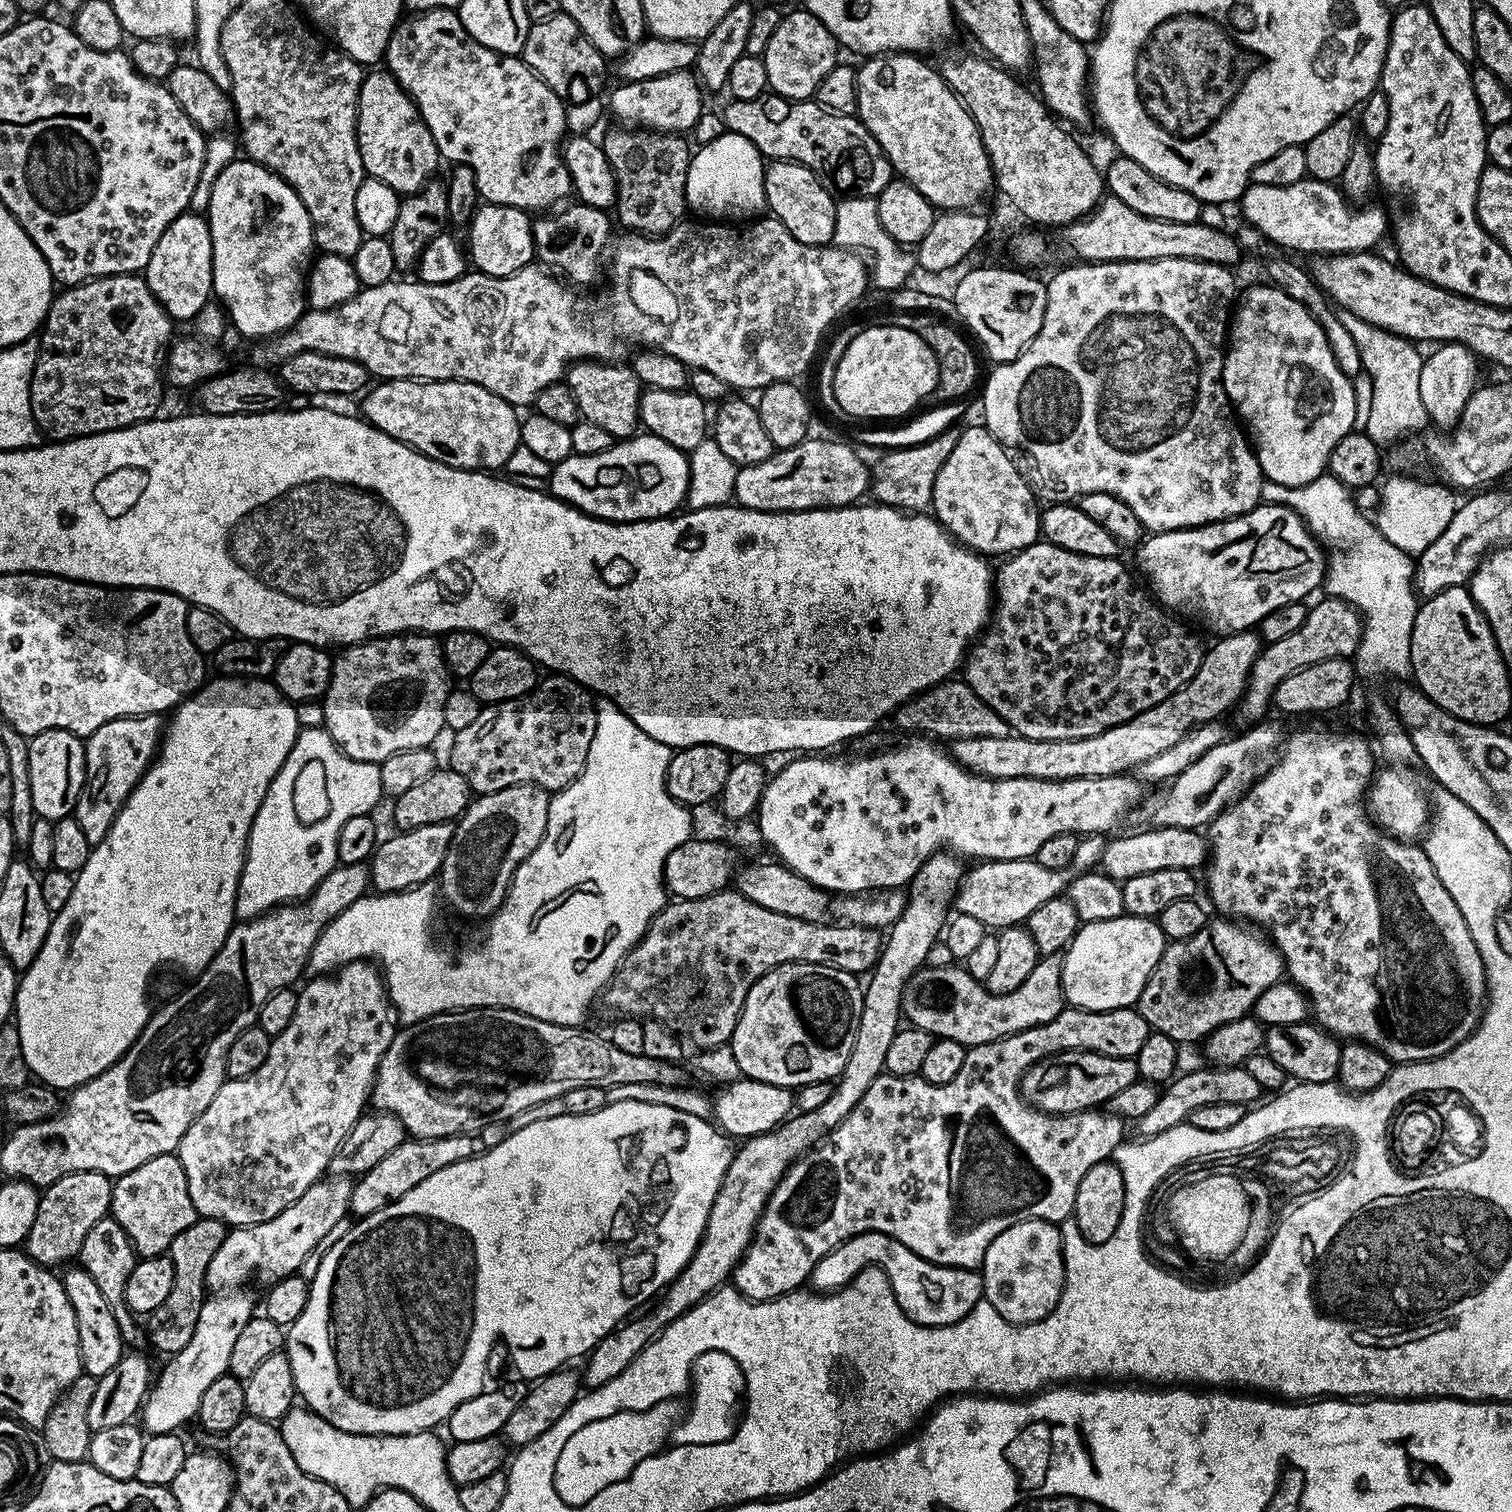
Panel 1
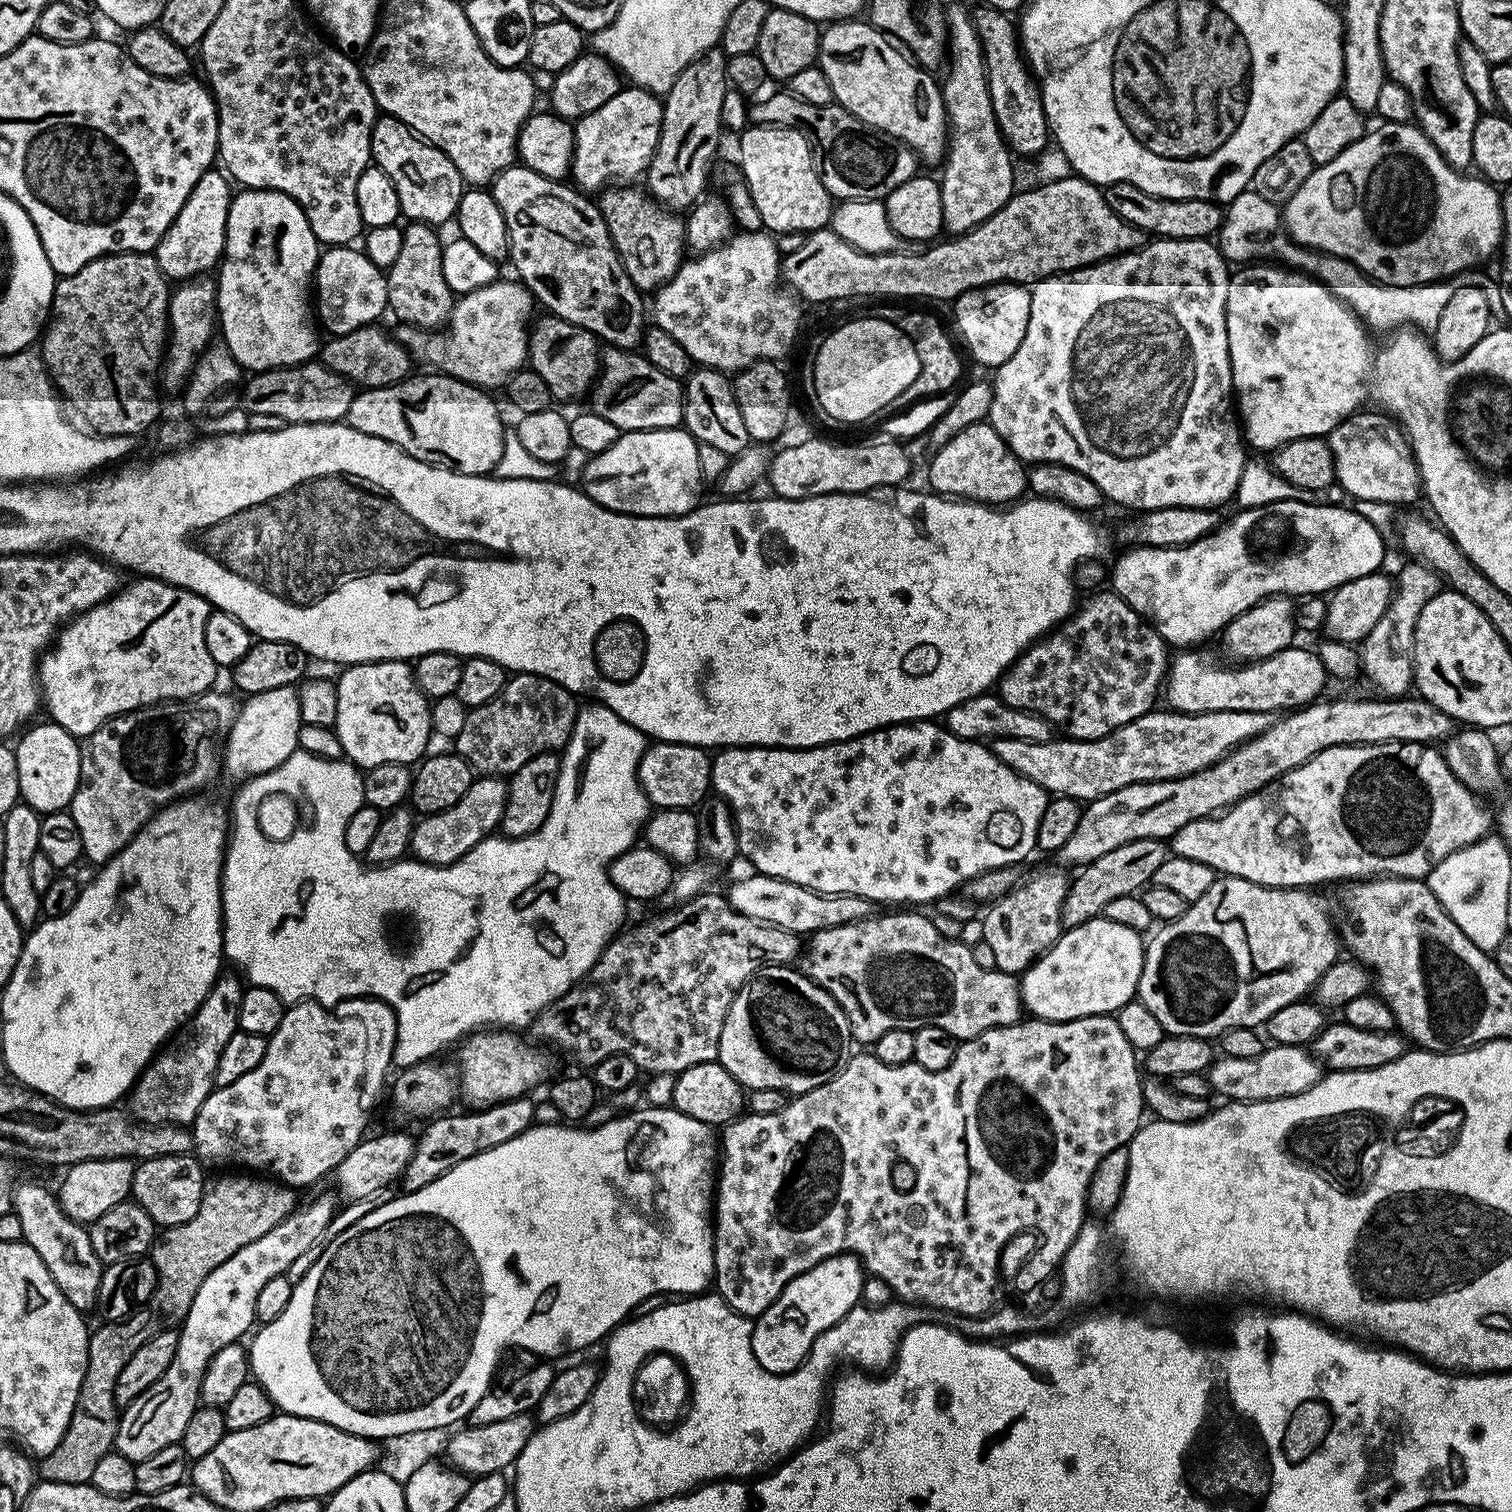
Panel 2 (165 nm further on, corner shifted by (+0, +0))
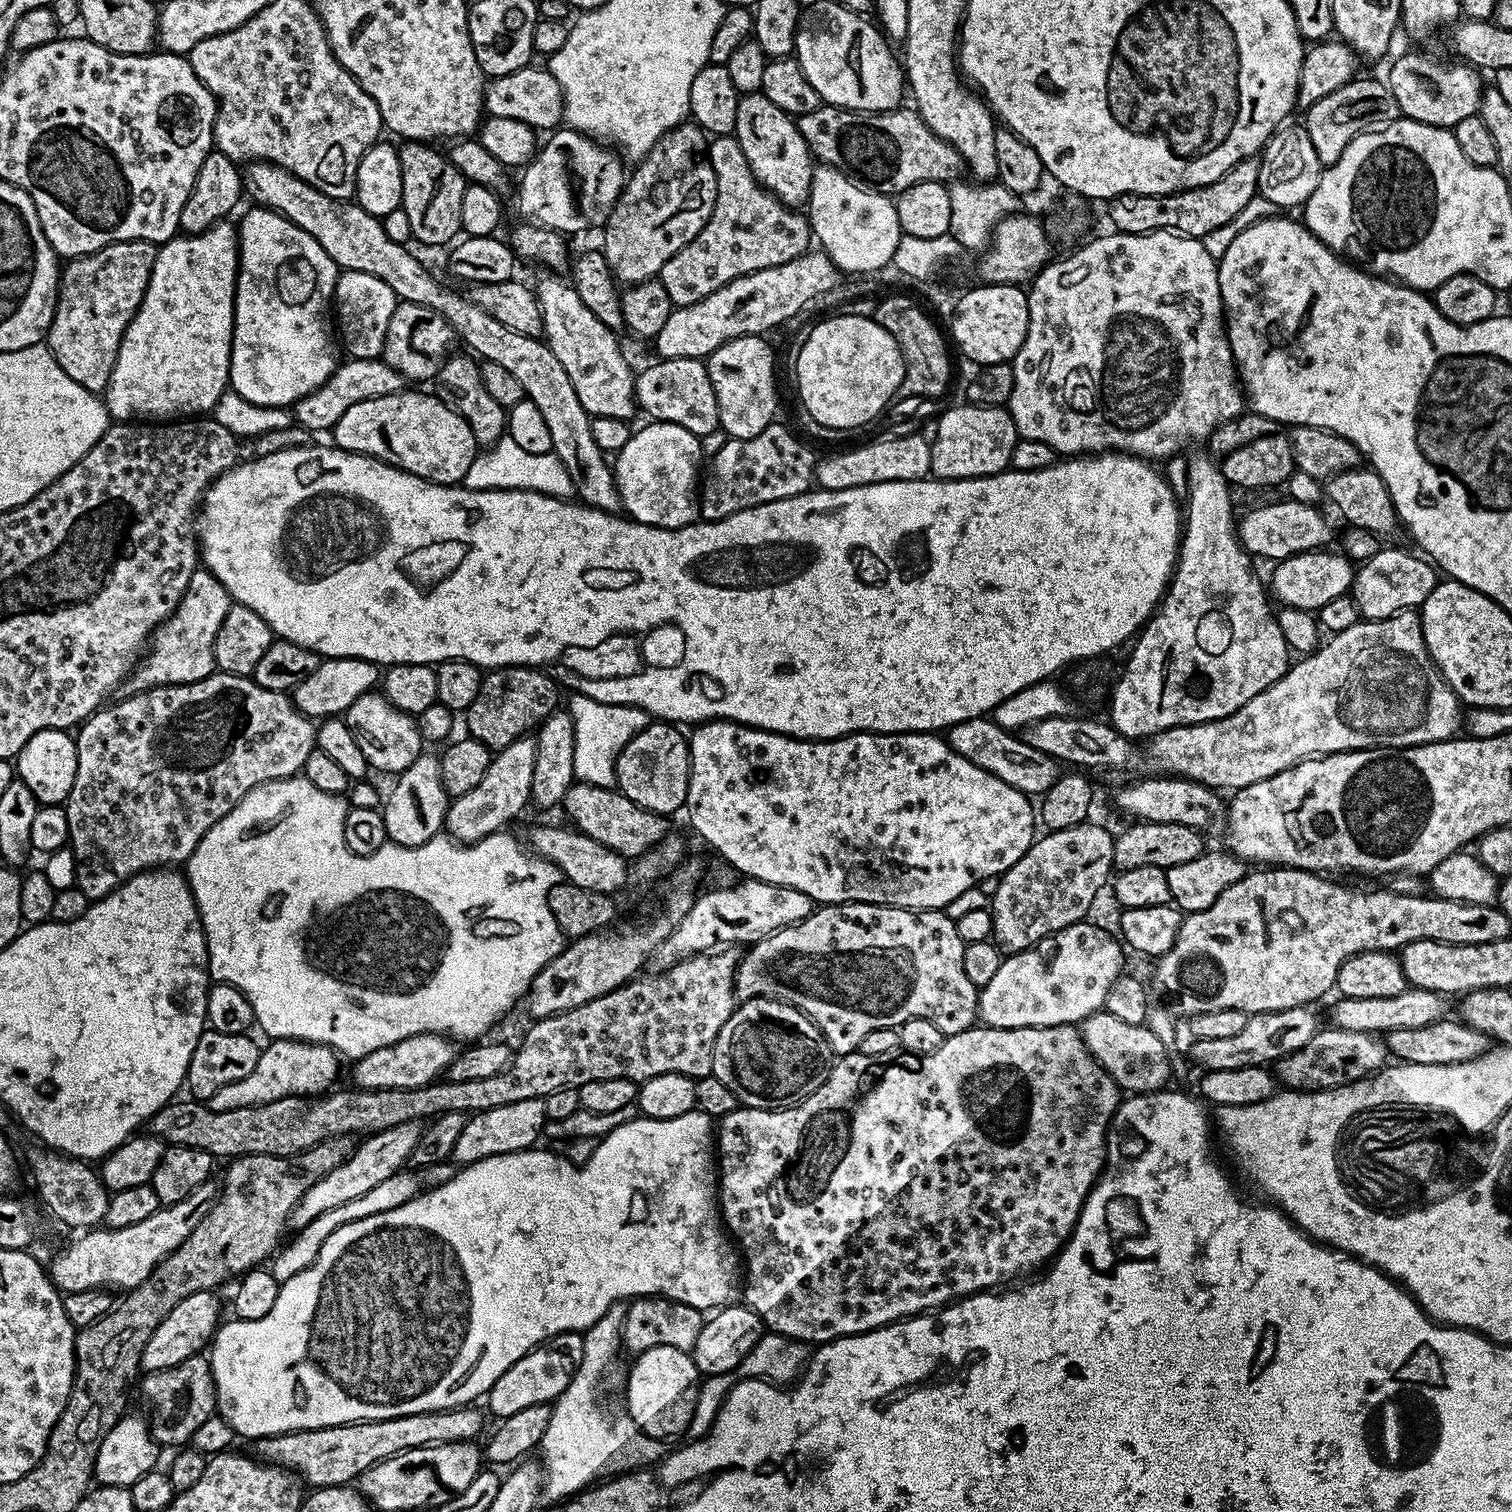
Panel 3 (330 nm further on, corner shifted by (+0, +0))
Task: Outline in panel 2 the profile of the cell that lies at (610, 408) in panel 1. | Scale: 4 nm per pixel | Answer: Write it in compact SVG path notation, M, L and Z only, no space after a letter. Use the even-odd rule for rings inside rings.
M544 314L544 317L537 319L531 325L528 338L528 360L533 372L542 374L542 382L550 386L550 394L553 401L576 400L579 396L587 397L594 387L594 381L600 371L602 363L602 348L595 336L587 332L585 328L574 326L562 318L551 314Z

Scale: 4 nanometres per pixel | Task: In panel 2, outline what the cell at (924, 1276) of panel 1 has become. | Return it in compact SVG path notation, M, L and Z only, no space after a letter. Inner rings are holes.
M852 1253L834 1255L787 1284L779 1298L753 1321L751 1349L768 1373L793 1372L808 1356L813 1342L861 1303L866 1273Z

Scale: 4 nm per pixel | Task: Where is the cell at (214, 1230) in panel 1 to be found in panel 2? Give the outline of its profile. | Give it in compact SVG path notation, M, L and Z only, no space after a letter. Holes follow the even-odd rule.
M260 1174L217 1176L220 1176L217 1180L209 1179L205 1183L198 1214L194 1214L190 1222L165 1228L157 1235L150 1249L156 1267L156 1289L148 1303L123 1320L101 1323L101 1328L89 1335L88 1365L70 1426L66 1426L66 1434L62 1434L62 1442L58 1442L56 1449L39 1461L40 1480L71 1484L91 1481L99 1460L113 1451L116 1442L122 1412L114 1398L114 1386L118 1386L122 1366L134 1358L134 1350L141 1348L157 1332L167 1329L171 1320L183 1322L186 1314L190 1314L190 1302L194 1302L198 1286L206 1282L206 1277L214 1274L226 1258L234 1258L242 1246L250 1246L250 1242L262 1238L262 1234L270 1234L270 1230L297 1207L297 1193L275 1179Z

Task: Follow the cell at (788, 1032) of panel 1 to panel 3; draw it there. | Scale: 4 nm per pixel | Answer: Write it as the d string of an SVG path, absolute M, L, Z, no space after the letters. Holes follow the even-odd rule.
M755 996L737 1003L722 1026L712 1055L712 1075L726 1082L745 1108L793 1108L826 1082L828 1056L828 1043L807 1014L784 1000Z

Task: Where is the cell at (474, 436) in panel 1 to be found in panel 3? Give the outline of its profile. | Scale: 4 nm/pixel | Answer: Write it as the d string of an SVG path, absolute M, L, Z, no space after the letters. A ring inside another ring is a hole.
M401 390L394 394L386 394L382 398L370 398L358 402L358 406L350 406L342 418L338 418L335 428L331 429L335 447L344 452L357 452L363 456L371 456L374 460L383 460L386 464L393 464L404 472L414 474L431 484L446 484L456 486L461 483L470 470L470 462L478 454L478 445L474 438L474 430L450 406L443 404L435 394L428 396L424 392L408 392Z

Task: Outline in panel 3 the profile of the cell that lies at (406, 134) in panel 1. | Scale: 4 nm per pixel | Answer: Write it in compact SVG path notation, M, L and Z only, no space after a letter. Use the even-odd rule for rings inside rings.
M404 142L399 145L402 166L402 207L406 218L410 218L413 241L451 245L462 232L460 215L466 181L443 151L435 152L432 148L435 147L428 142Z

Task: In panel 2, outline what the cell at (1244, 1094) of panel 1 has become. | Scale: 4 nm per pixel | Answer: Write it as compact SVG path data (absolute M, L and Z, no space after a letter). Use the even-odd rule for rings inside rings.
M1272 1044L1256 1058L1236 1058L1221 1055L1213 1059L1207 1073L1208 1087L1228 1102L1281 1100L1310 1090L1320 1080L1322 1065L1304 1046Z

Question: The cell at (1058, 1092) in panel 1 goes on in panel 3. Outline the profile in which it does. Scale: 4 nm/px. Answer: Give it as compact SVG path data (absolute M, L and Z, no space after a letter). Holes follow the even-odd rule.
M1302 1004L1277 1012L1253 1012L1249 1015L1246 1026L1230 1038L1193 1039L1188 1048L1188 1056L1204 1072L1242 1070L1242 1066L1263 1068L1289 1056L1294 1050L1306 1046L1310 1038L1314 1038L1321 1027L1314 1009L1315 1007Z

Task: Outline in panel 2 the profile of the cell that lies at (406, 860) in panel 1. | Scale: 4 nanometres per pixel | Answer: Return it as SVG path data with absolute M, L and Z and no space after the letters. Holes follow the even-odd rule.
M481 775L473 779L470 790L466 790L466 794L462 794L460 801L450 806L450 810L429 812L413 823L411 855L421 864L453 864L500 828L507 801L508 785L501 777Z

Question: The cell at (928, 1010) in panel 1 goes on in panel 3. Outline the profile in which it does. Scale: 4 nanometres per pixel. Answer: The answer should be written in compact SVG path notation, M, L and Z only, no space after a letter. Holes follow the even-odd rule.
M826 904L817 907L807 918L797 924L779 928L774 934L756 941L741 955L736 965L736 999L743 1002L755 996L765 996L771 1000L784 1000L795 1006L798 1011L807 1014L820 1027L824 1040L829 1049L837 1057L846 1056L849 1052L859 1049L866 1034L883 1028L899 1029L910 1018L926 1018L942 1030L945 1037L965 1032L977 1023L980 1010L980 994L974 982L966 976L966 969L962 966L964 940L956 929L956 920L944 910L913 910L911 908L887 908L884 904Z

